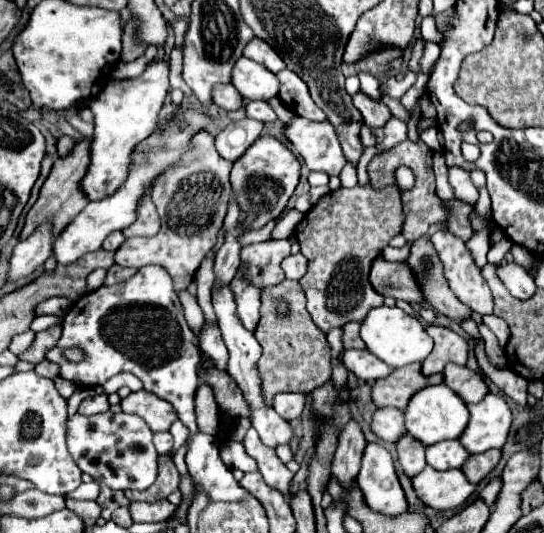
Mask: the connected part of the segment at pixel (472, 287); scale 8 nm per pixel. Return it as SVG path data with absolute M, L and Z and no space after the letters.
M448 229L436 231L430 239L432 239L432 243L434 243L434 247L436 247L438 255L440 255L440 261L444 263L444 275L446 275L448 285L452 287L454 295L460 297L464 305L468 305L472 311L476 311L480 315L493 314L494 301L490 287L484 281L484 277L480 275L480 267L474 263L474 257L472 257L470 249L466 247L466 241L452 235Z

